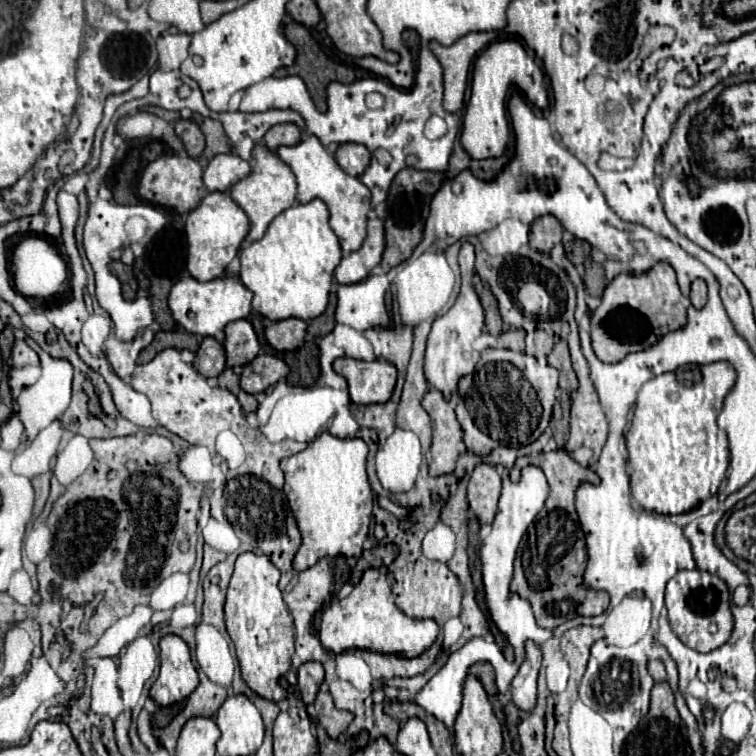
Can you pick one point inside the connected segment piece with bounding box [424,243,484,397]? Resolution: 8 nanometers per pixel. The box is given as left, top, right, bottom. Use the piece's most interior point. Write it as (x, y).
(449, 354)

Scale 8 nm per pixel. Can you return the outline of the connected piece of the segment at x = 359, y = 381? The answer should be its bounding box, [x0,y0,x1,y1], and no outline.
[334,357,396,405]

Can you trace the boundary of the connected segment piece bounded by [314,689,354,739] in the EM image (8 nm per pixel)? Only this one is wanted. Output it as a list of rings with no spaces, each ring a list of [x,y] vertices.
[[[326,689],[318,691],[314,707],[318,709],[320,725],[326,729],[326,733],[332,739],[338,739],[346,731],[346,727],[352,723],[352,719],[354,719],[354,715],[350,711],[340,711],[340,709],[334,707],[332,695]]]

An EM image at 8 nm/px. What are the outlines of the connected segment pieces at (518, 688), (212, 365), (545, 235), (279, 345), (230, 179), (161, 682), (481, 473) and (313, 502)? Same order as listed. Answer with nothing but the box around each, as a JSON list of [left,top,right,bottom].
[[512,641,540,711],[196,337,226,377],[530,215,562,253],[266,319,306,351],[204,153,250,191],[150,635,198,707],[468,463,500,523],[280,431,372,571]]

